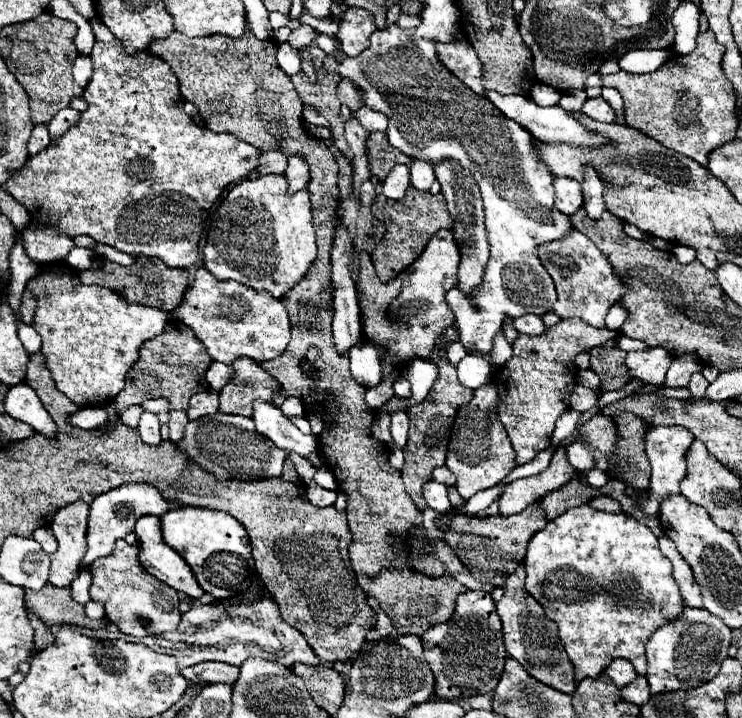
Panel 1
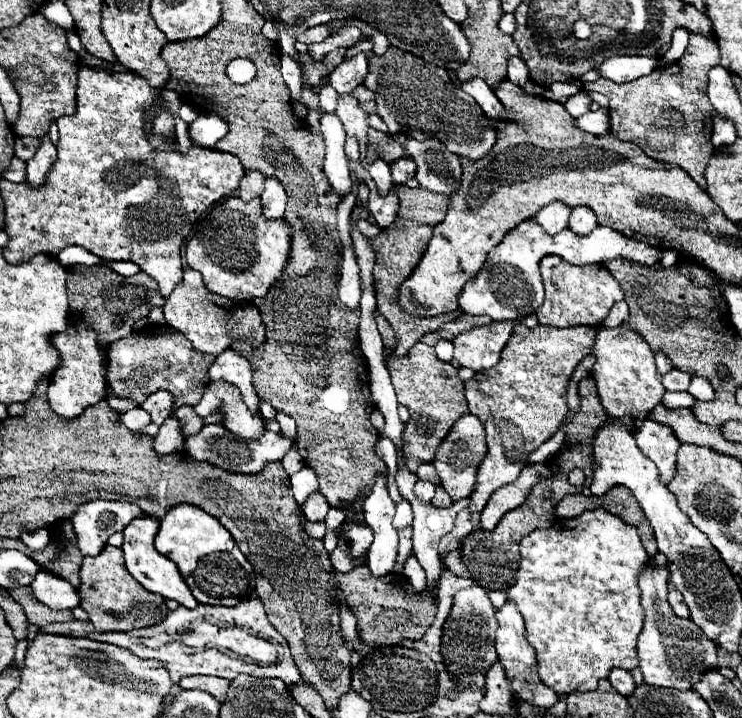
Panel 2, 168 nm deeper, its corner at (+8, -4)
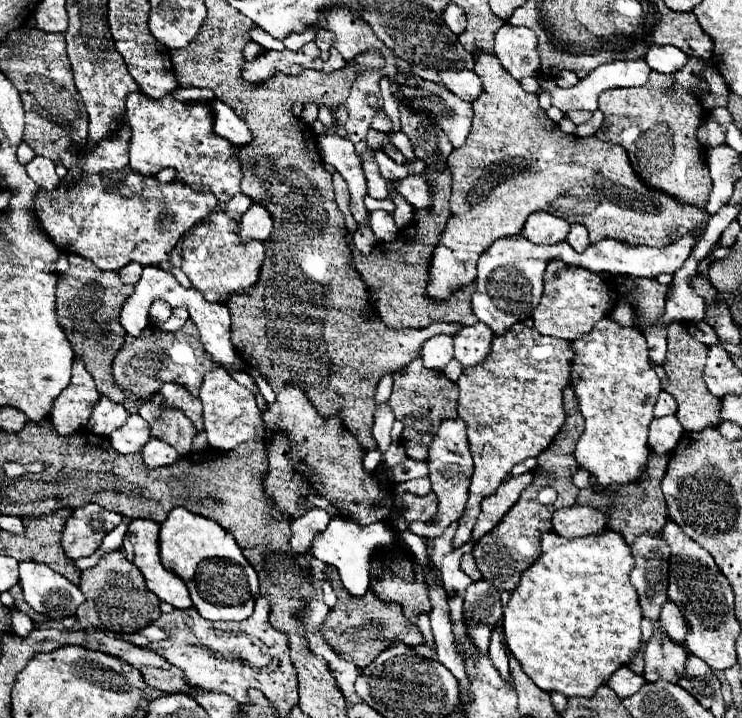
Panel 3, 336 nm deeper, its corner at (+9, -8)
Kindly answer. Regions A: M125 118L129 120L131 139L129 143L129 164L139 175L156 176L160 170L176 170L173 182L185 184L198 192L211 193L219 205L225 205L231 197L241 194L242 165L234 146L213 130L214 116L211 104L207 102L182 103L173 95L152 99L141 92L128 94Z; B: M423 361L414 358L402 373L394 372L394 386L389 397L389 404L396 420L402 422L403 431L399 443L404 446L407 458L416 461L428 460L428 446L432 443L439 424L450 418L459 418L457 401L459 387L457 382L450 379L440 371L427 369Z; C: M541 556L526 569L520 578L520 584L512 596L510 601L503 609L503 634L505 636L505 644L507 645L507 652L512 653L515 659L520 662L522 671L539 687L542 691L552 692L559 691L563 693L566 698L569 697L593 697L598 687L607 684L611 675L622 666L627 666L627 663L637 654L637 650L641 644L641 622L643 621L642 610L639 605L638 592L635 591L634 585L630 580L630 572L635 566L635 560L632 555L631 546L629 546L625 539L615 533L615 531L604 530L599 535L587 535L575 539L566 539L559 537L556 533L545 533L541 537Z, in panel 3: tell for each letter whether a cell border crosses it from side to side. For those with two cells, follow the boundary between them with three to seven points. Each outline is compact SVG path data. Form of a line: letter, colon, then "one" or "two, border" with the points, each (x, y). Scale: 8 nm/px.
A: one
B: one
C: one

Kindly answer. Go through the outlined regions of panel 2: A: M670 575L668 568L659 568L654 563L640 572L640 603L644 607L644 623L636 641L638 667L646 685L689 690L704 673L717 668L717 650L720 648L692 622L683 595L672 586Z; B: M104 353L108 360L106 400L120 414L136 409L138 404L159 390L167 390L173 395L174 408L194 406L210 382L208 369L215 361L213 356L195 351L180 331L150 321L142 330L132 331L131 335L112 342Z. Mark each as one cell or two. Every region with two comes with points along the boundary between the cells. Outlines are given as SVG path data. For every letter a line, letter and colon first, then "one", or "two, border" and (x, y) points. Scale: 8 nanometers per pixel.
A: two, border (669, 581), (667, 601), (671, 609), (679, 617), (689, 618)
B: two, border (108, 386), (115, 395), (130, 398), (138, 403)

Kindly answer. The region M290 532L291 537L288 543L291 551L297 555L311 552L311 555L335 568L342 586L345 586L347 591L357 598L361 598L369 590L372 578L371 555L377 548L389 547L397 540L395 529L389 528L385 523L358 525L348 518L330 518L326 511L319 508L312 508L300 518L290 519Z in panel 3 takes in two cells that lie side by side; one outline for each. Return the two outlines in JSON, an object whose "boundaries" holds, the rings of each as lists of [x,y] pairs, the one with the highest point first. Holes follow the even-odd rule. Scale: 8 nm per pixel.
{"boundaries":[[[[312,508],[300,518],[290,519],[291,537],[288,543],[291,551],[297,555],[311,552],[314,539],[327,529],[330,521],[328,513],[319,508]]],[[[334,517],[328,522],[327,529],[314,539],[311,555],[335,568],[342,586],[345,586],[351,595],[361,598],[368,592],[372,578],[371,555],[377,548],[389,547],[395,544],[396,540],[395,529],[389,528],[385,523],[377,522],[363,526],[348,518]]]]}

